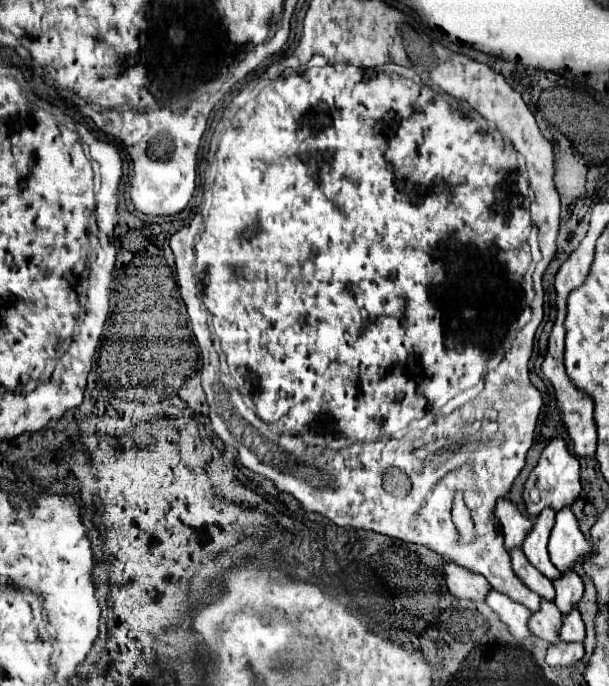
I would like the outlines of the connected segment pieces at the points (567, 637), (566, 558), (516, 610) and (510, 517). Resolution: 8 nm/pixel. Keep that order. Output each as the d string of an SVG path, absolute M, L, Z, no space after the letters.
M574 606L574 610L570 610L570 614L566 614L562 618L562 626L558 630L558 636L564 642L582 642L584 640L584 622L582 622L576 606Z
M566 506L566 508L558 510L556 512L556 524L552 528L550 544L548 544L552 564L560 572L568 572L572 568L572 564L578 558L584 558L586 554L590 554L590 550L592 550L592 546L584 538L584 534L580 532L578 520L570 512L570 508Z
M490 590L490 594L486 596L486 604L500 616L500 620L508 626L514 638L532 636L528 630L530 610L526 610L526 606L522 606L520 602L514 602L512 598L506 598L506 594L498 590Z
M508 496L498 498L494 516L496 516L498 526L500 526L500 532L502 532L502 536L504 536L504 546L506 546L506 550L512 550L512 548L516 548L516 546L522 546L526 534L528 534L530 528L532 528L530 518L528 518L526 514L522 514L522 512L518 510L518 506L516 506Z

